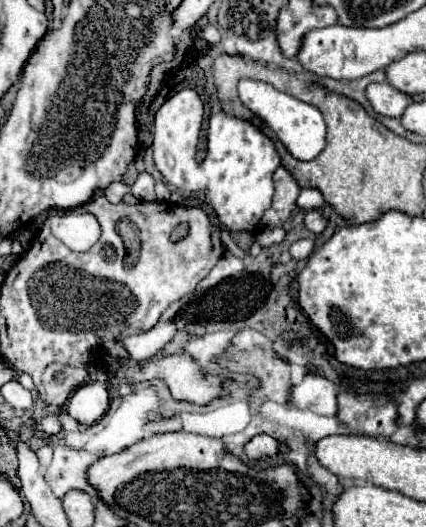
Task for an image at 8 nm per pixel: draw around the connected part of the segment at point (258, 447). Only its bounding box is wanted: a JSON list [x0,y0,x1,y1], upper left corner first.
[244,435,282,459]

